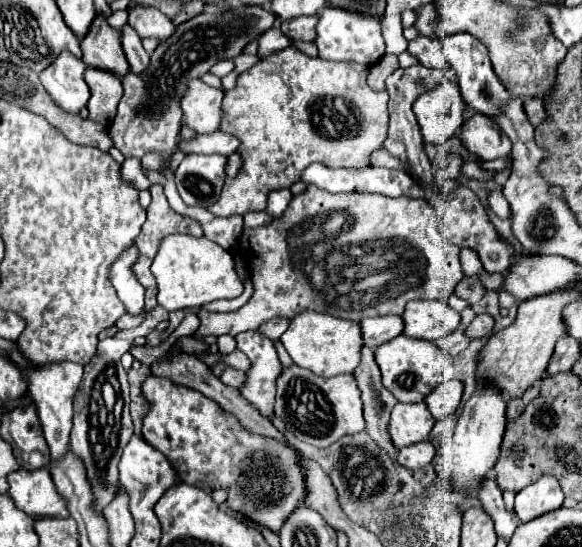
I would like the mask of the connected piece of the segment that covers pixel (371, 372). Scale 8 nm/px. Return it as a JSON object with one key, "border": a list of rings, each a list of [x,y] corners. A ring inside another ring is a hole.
{"border":[[[362,346],[362,360],[360,366],[354,372],[354,378],[358,382],[358,388],[362,392],[364,402],[364,420],[366,420],[366,432],[382,450],[388,452],[388,456],[398,462],[398,448],[390,440],[388,424],[390,424],[390,412],[394,404],[398,402],[384,386],[380,378],[380,368],[374,364],[374,350],[368,346]]]}

